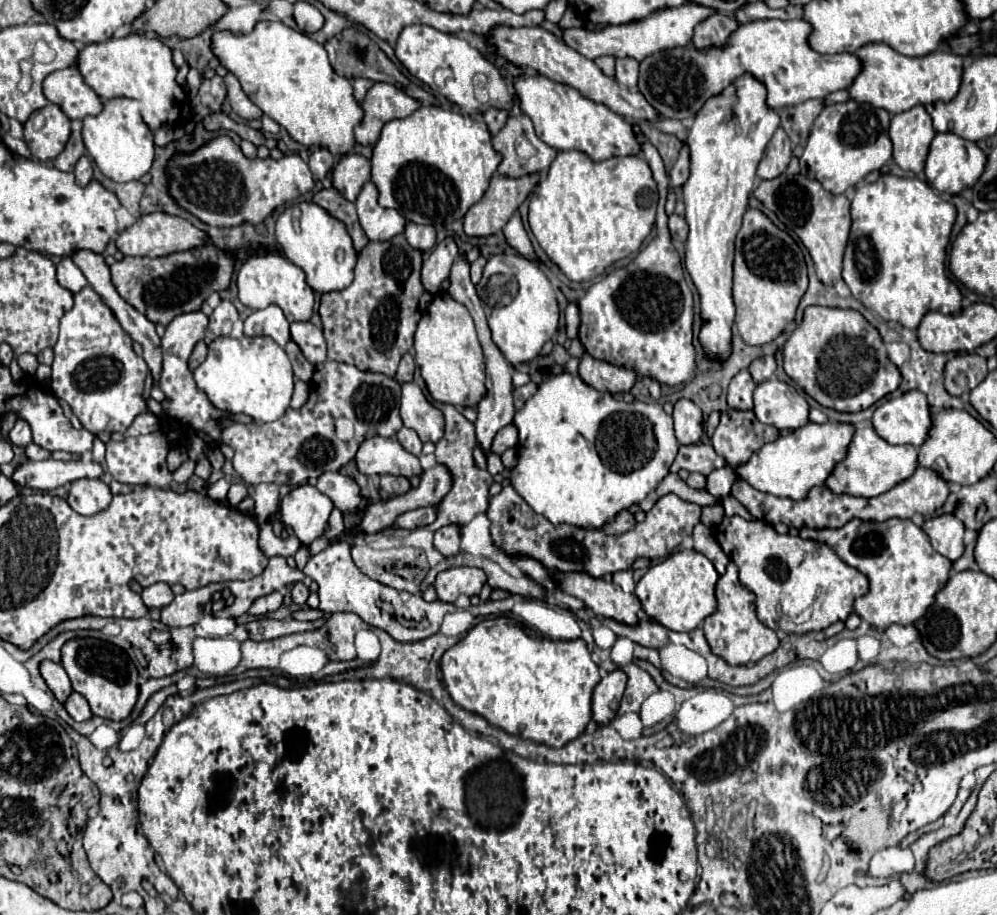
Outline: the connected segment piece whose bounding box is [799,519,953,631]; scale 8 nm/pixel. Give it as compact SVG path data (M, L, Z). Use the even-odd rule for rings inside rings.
M851 519L849 523L845 523L839 529L819 529L819 531L803 529L799 535L803 539L817 539L817 541L829 545L847 565L851 565L851 567L855 567L855 569L859 569L861 573L867 575L869 593L855 601L855 613L879 631L885 631L893 623L913 625L917 619L921 619L927 613L927 609L933 605L937 591L941 591L947 585L949 573L951 573L951 567L953 567L947 557L939 555L931 547L929 537L917 525L913 525L909 519L889 519L889 521L883 521L883 523Z

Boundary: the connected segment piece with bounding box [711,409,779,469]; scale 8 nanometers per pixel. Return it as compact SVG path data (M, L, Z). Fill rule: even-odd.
M727 409L721 413L721 423L711 437L711 443L715 451L737 469L739 465L745 465L761 445L775 441L778 436L778 429L757 421L753 411Z

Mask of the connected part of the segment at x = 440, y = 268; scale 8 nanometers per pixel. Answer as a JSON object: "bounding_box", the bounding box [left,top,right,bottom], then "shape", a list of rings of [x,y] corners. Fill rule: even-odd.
{"bounding_box":[421,237,457,295],"shape":[[[445,237],[433,251],[431,255],[423,261],[421,267],[421,283],[427,293],[435,295],[441,287],[441,283],[449,277],[449,269],[453,261],[457,259],[457,245],[453,237]]]}

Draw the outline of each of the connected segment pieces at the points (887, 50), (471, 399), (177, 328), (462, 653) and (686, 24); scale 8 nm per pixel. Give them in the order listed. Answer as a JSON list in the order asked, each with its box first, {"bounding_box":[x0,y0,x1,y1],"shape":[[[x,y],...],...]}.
[{"bounding_box":[849,43,963,115],"shape":[[[869,43],[857,51],[857,57],[863,69],[849,87],[851,99],[887,109],[893,115],[909,111],[915,105],[933,105],[935,101],[947,103],[961,87],[963,57],[953,51],[941,49],[925,57],[905,57],[885,43]]]},{"bounding_box":[415,293,487,409],"shape":[[[447,293],[435,295],[419,321],[415,331],[415,361],[427,383],[429,395],[439,403],[465,409],[475,407],[487,395],[485,359],[473,319],[465,305],[453,301]]]},{"bounding_box":[107,311,249,491],"shape":[[[197,311],[197,313],[183,313],[177,315],[165,329],[165,335],[161,337],[161,349],[163,349],[163,367],[159,375],[159,389],[165,393],[165,399],[161,401],[163,425],[147,435],[137,437],[125,437],[123,441],[107,441],[107,471],[111,477],[119,483],[135,485],[135,487],[157,487],[167,491],[171,485],[171,471],[167,467],[167,453],[173,445],[183,445],[193,437],[201,437],[207,445],[209,443],[221,443],[221,419],[233,421],[233,423],[249,423],[249,419],[243,413],[229,413],[223,409],[217,409],[209,397],[195,385],[193,371],[189,369],[189,357],[199,341],[203,341],[207,331],[209,319]]]},{"bounding_box":[441,617,601,747],"shape":[[[491,617],[477,623],[457,645],[445,651],[441,671],[443,683],[455,705],[485,717],[491,725],[511,735],[547,747],[563,747],[585,731],[591,721],[591,695],[601,679],[599,667],[593,663],[583,639],[553,641],[513,623],[509,617]]]},{"bounding_box":[563,1,715,61],"shape":[[[687,1],[681,7],[675,9],[659,9],[653,11],[651,15],[633,21],[633,23],[625,23],[625,25],[617,25],[617,27],[603,27],[599,31],[587,31],[587,29],[567,29],[563,31],[563,41],[573,47],[575,51],[579,51],[581,55],[585,55],[587,59],[597,59],[601,55],[611,55],[611,57],[631,57],[637,61],[643,61],[659,51],[667,51],[667,49],[675,49],[675,47],[685,47],[689,43],[693,43],[693,33],[695,27],[699,23],[703,23],[707,17],[715,15],[715,9]]]}]

